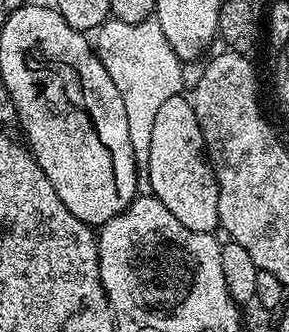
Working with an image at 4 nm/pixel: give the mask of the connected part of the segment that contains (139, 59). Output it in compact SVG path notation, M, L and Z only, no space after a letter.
M153 17L139 22L137 25L129 25L128 22L117 21L108 18L103 26L100 27L97 38L99 45L96 46L96 54L103 63L107 73L109 73L119 93L125 101L127 112L127 125L129 125L129 137L135 155L135 163L138 176L145 177L149 173L149 155L151 155L151 133L153 133L153 123L159 108L175 95L182 94L183 87L183 63L173 53L172 46L165 38L165 33L161 30L161 25Z

